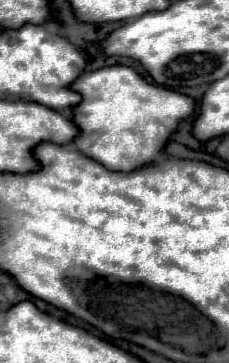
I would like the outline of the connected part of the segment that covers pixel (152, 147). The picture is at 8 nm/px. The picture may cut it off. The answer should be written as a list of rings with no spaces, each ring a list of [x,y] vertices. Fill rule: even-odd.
[[[114,65],[80,75],[72,85],[80,93],[80,103],[70,109],[70,119],[78,129],[72,145],[86,157],[106,165],[106,169],[132,171],[162,153],[176,125],[194,113],[194,99],[160,85],[148,83],[132,67]]]

